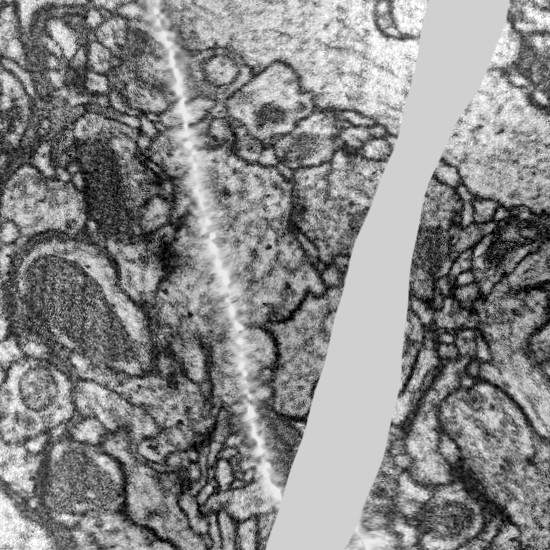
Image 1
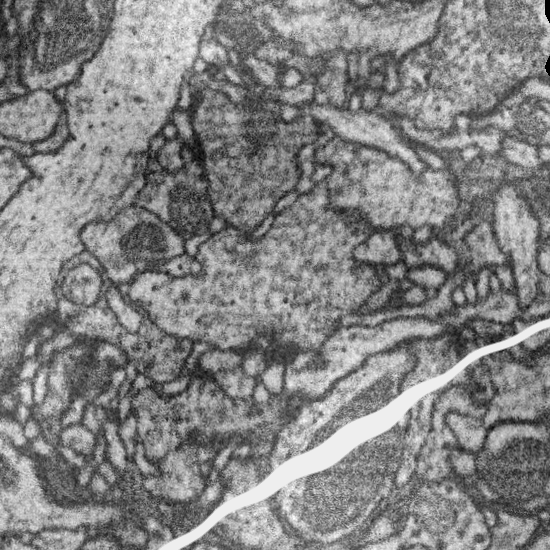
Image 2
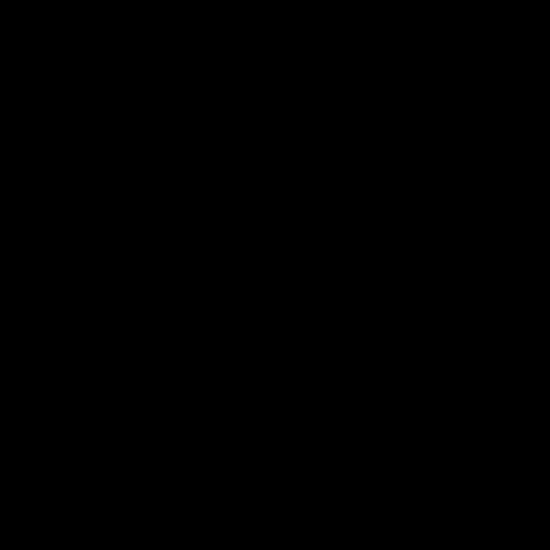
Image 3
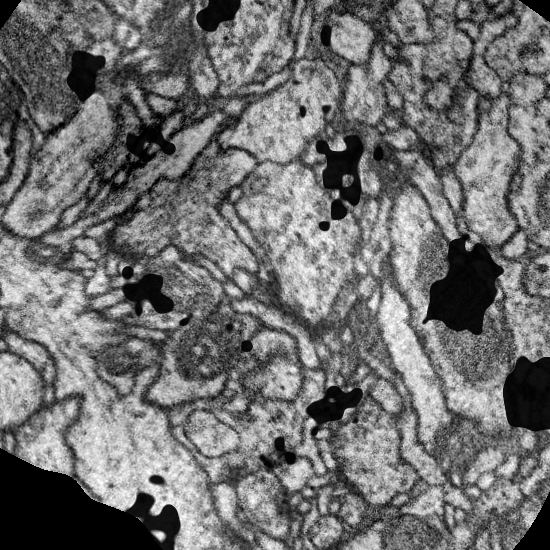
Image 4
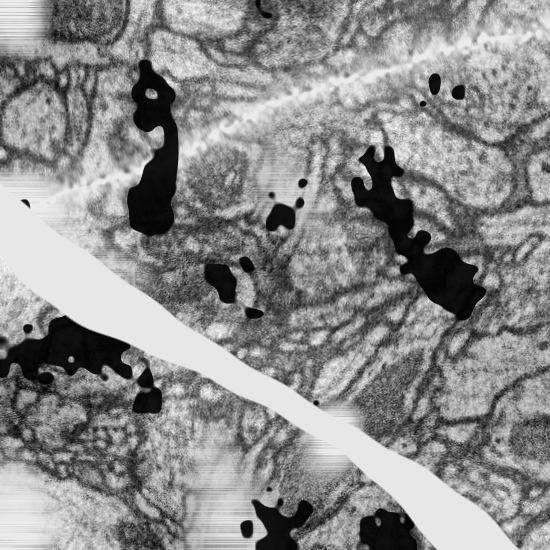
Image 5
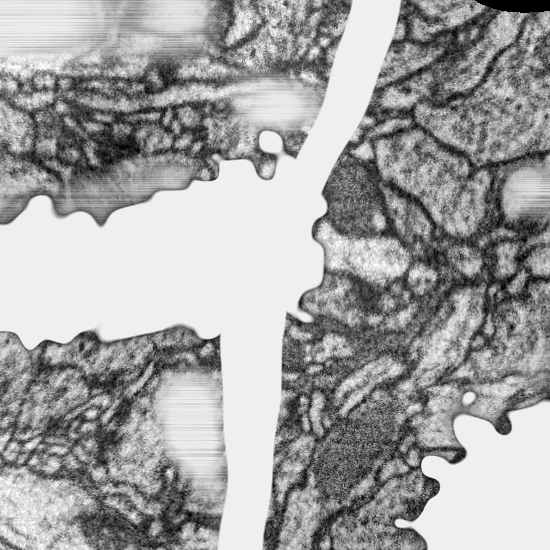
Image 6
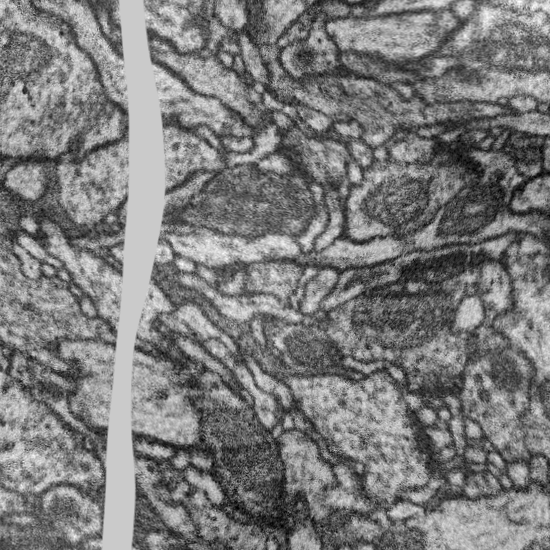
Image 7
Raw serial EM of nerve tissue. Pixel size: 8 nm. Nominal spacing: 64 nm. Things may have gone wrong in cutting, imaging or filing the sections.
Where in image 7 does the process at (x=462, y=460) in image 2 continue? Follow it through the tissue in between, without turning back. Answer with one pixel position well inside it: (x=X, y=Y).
(x=151, y=450)

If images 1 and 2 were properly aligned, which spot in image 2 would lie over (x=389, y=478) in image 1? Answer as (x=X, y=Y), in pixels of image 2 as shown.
(x=488, y=167)

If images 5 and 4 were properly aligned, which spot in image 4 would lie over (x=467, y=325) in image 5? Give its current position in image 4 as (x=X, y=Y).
(x=434, y=184)

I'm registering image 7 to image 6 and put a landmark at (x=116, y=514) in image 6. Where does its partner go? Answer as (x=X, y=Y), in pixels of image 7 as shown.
(x=406, y=518)

